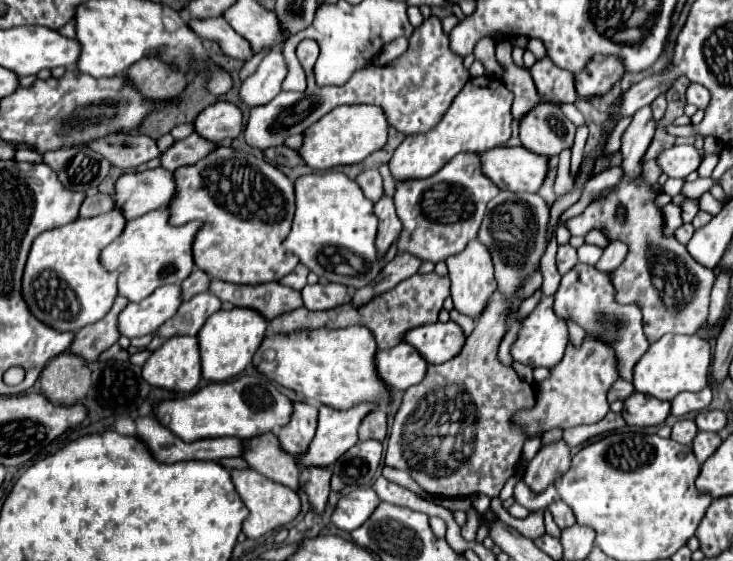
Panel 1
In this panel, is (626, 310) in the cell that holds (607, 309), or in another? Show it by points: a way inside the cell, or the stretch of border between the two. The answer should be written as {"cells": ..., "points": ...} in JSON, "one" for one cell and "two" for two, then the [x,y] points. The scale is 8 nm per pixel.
{"cells":"one","points":[[616,310]]}

